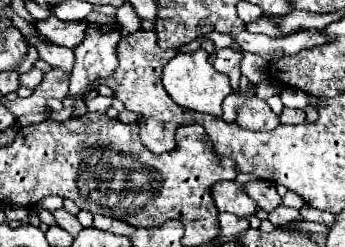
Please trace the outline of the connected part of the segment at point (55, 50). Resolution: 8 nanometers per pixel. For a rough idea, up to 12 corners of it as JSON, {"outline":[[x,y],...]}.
{"outline":[[26,37],[50,67],[68,73],[74,67],[70,49],[44,43],[40,37]]}

